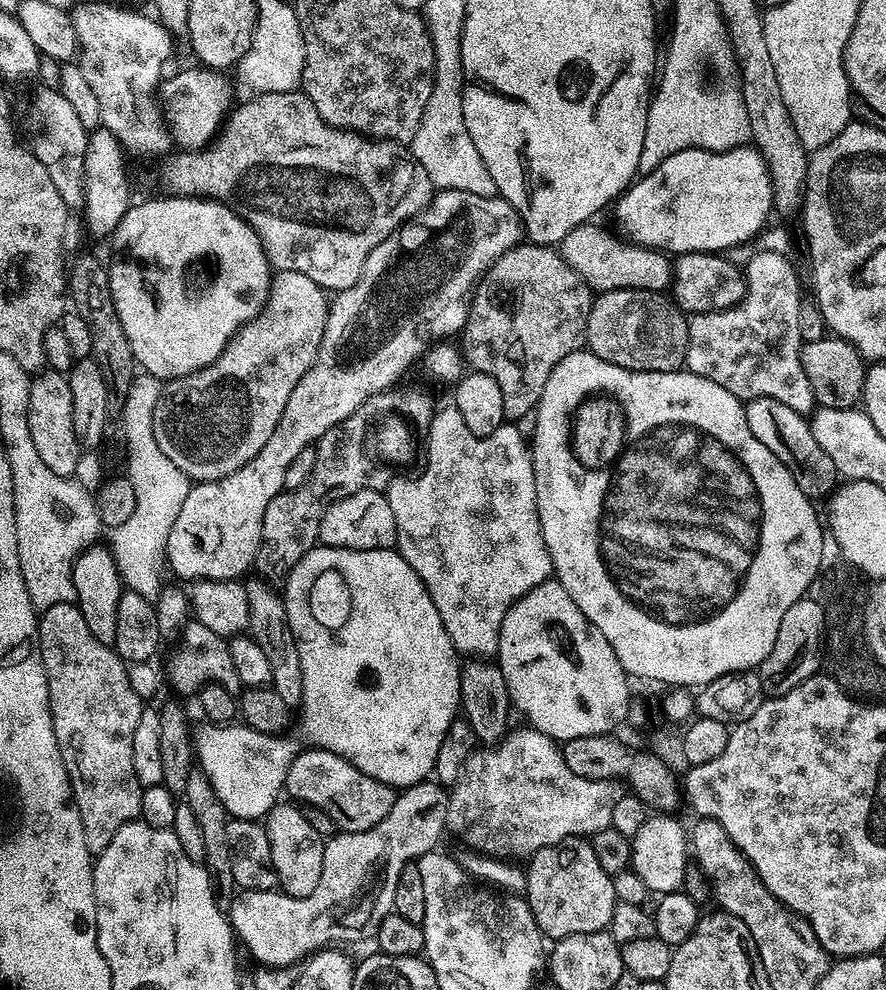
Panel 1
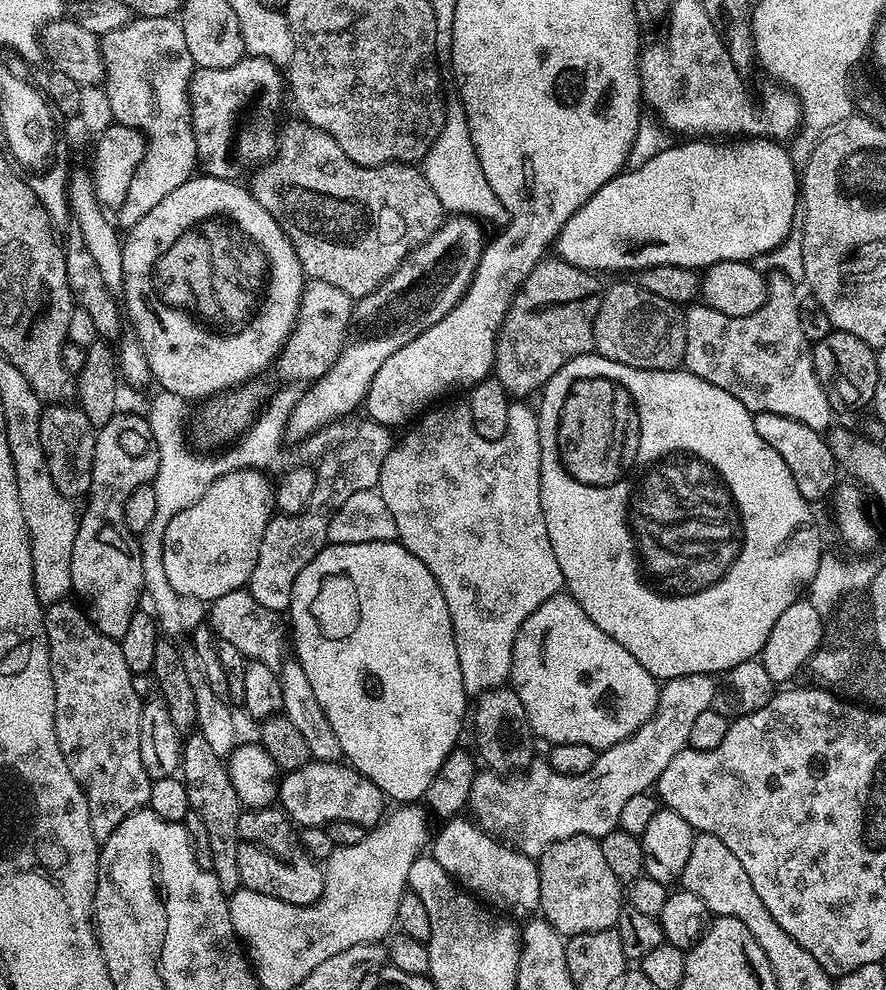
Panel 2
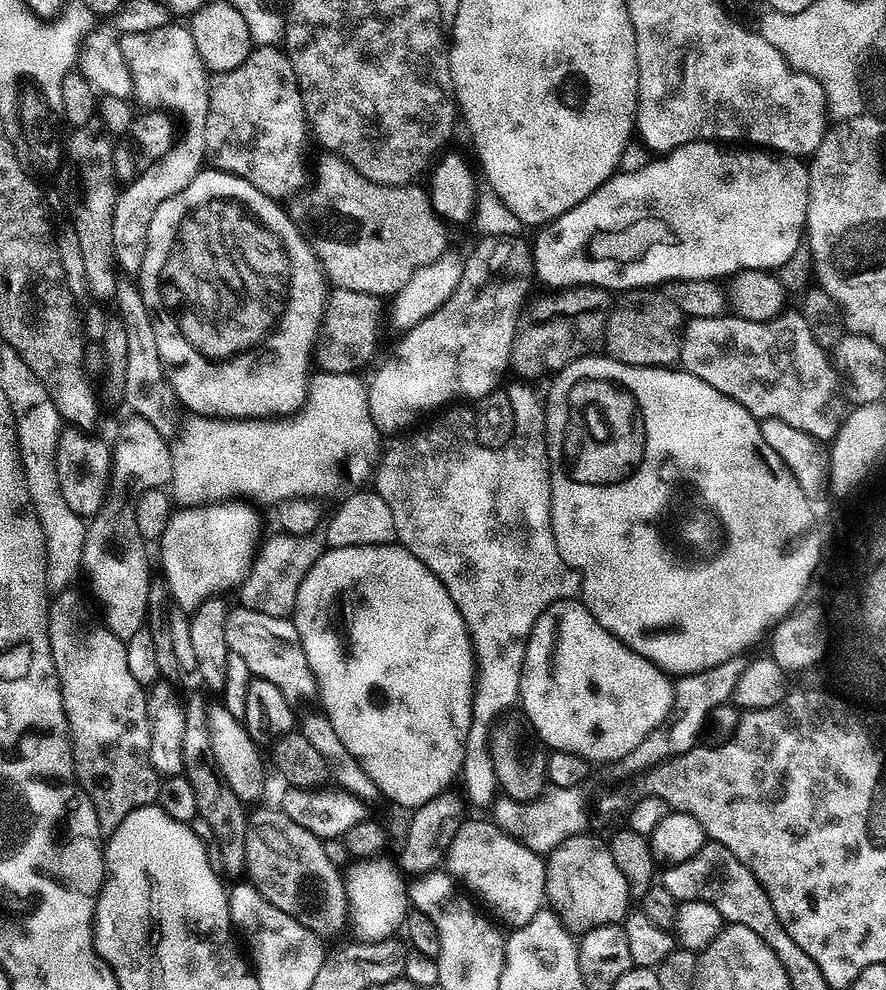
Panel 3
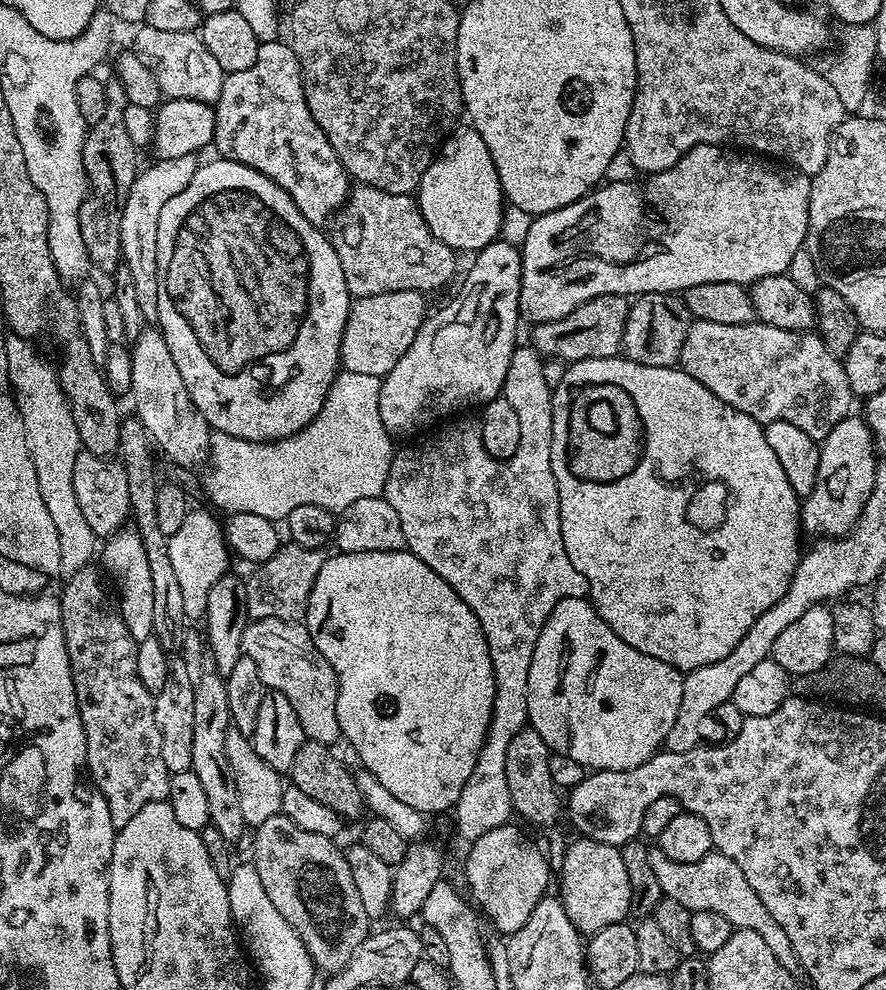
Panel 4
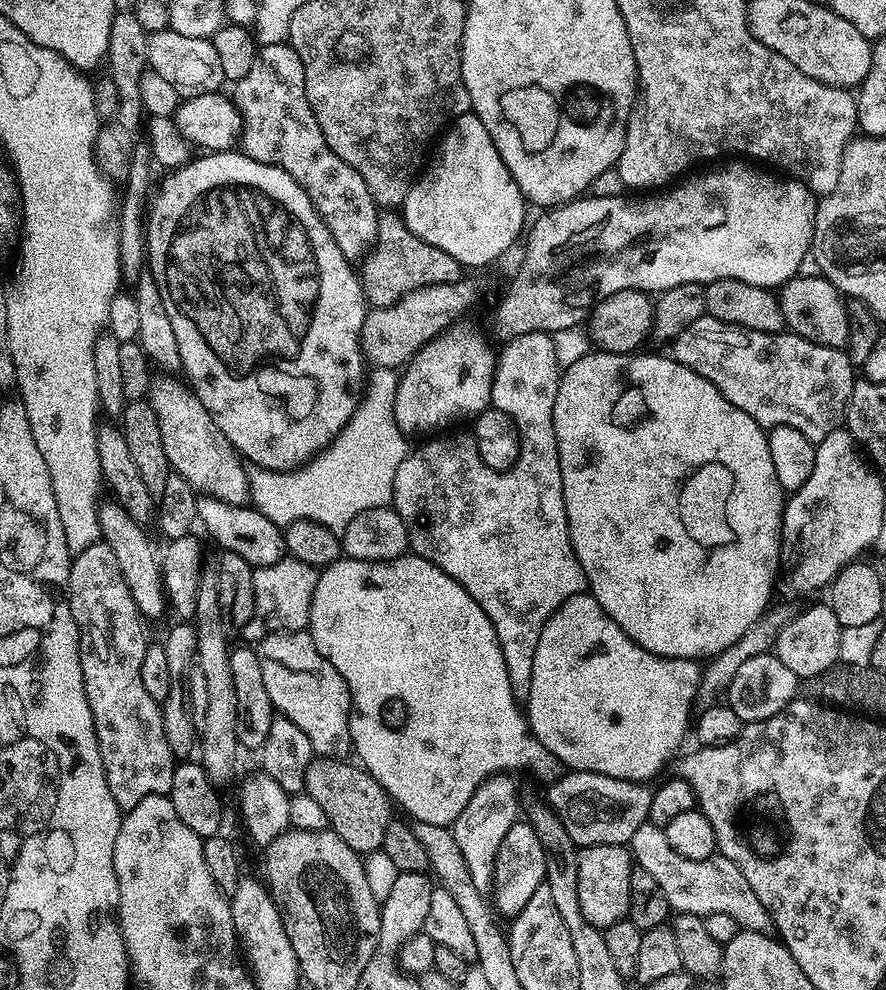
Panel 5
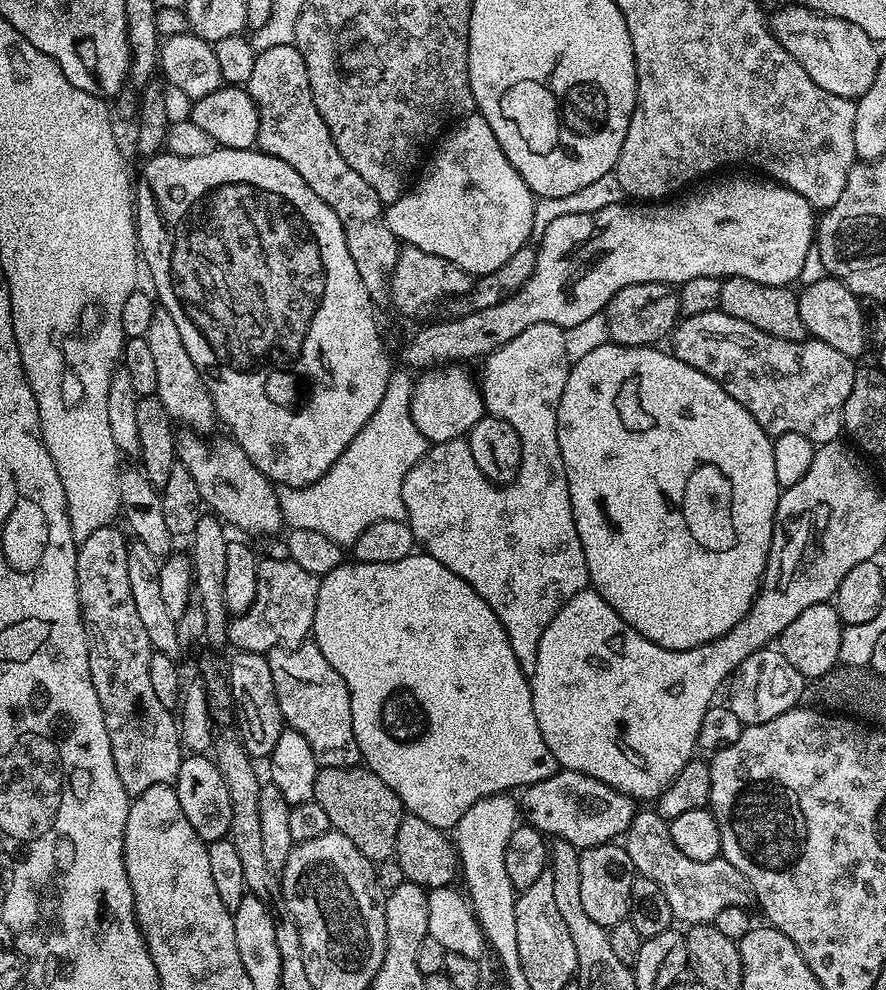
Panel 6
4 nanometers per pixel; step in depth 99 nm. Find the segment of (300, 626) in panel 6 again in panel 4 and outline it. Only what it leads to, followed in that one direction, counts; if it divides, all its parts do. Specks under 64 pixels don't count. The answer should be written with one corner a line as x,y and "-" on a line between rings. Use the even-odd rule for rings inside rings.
291,542
281,543
277,552
261,563
252,577
247,577
246,610
249,621
262,618
303,621
308,613
310,590
314,590
314,578
318,578
318,570
322,570
325,559
323,551

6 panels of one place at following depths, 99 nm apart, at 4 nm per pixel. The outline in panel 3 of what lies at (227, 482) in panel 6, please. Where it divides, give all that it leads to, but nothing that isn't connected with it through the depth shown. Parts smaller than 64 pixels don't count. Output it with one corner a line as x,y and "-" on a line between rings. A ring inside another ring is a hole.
117,279
114,303
120,311
118,323
126,330
124,404
132,407
131,411
135,415
148,419
156,428
167,429
168,419
172,416
172,404
177,403
177,398
168,384
168,373
164,370
164,363
158,358
158,342
154,339
152,319
146,310
146,304
142,302
142,294
135,279

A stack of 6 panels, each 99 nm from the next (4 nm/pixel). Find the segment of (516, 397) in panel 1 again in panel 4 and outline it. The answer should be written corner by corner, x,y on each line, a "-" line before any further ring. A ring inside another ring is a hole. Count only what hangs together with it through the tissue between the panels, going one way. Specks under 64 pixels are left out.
614,294
590,298
564,318
535,325
531,329
531,347
535,348
541,357
557,356
569,362
620,356
629,303
629,297

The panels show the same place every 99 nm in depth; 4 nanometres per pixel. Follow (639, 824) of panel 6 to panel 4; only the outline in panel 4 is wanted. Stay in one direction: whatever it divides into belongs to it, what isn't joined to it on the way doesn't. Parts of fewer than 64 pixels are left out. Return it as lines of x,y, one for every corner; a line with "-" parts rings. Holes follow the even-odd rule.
659,846
649,851
648,857
664,896
674,898
674,902
682,902
682,906
686,906
691,913
698,910
714,910
714,914
722,914
722,918
730,921
733,929
754,930
754,934
760,935
762,942
770,946
774,958
778,958
778,962
782,962
786,970
790,970
793,974
801,971
798,954
794,954
794,946
790,946
786,930
782,930
782,926
774,922
770,910
762,906
762,898
758,898
754,886
746,882
746,874
742,874
738,862
726,858
715,850
698,862
674,862
666,858
666,854
662,854

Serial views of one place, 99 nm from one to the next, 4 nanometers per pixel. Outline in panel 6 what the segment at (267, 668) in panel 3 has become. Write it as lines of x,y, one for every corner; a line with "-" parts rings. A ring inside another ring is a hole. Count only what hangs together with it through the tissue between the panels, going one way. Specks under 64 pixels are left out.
314,642
296,648
275,648
266,655
285,725
310,742
310,750
314,750
314,758
321,768
357,767
361,763
360,747
358,738
354,738
350,690
342,674
322,658
322,650

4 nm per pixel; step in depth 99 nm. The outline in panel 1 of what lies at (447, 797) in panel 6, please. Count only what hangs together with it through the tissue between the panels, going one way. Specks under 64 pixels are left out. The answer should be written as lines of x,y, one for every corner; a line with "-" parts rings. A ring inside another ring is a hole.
312,548
282,584
292,641
302,661
304,728
318,748
346,758
362,774
403,790
433,775
438,746
458,718
461,657
438,618
422,578
396,548

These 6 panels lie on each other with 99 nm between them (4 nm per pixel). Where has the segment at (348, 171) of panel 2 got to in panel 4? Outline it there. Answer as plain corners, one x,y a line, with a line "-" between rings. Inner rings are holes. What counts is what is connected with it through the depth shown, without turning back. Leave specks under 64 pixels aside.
356,184
339,212
330,221
330,239
342,262
349,296
377,296
383,292
397,292
415,288
425,294
431,294
440,288
456,272
457,253
446,246
434,234
420,213
420,206
411,195
390,194
378,190
369,184

